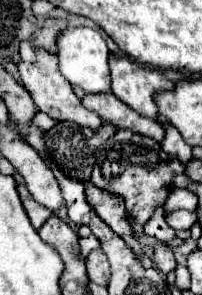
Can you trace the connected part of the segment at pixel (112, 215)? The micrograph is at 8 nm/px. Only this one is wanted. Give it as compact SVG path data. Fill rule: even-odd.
M90 182L86 184L86 200L92 206L92 210L118 234L126 240L126 244L134 250L136 256L142 254L142 248L138 240L132 234L132 224L124 214L124 204L118 196L110 196L108 192L92 186Z

